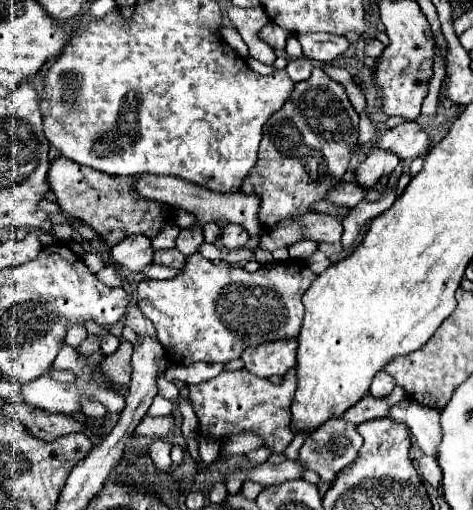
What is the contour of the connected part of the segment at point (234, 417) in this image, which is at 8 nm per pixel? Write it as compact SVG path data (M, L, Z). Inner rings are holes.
M296 367L284 375L282 385L272 385L268 379L260 379L246 369L240 371L222 371L210 381L200 385L190 385L190 401L200 421L200 431L212 435L214 439L228 439L244 429L252 429L264 437L266 447L274 453L282 453L294 439L290 403L298 387Z

